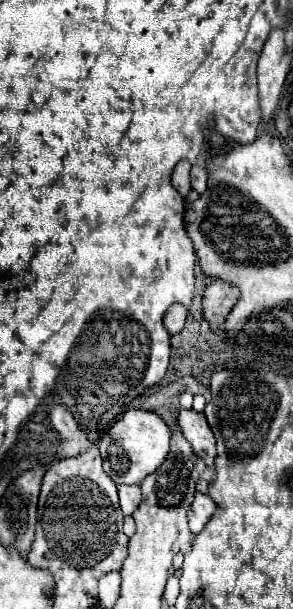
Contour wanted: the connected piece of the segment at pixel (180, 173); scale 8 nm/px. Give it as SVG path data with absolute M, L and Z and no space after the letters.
M179 160L179 164L175 166L175 170L173 170L173 186L187 198L187 194L189 194L189 190L191 190L191 180L190 180L190 170L191 164L189 160Z

